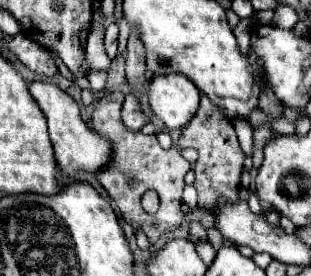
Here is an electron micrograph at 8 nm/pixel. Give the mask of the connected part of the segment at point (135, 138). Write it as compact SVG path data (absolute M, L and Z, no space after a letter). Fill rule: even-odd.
M110 92L104 98L100 98L94 104L94 112L92 112L92 128L98 134L104 134L112 140L114 144L114 162L104 168L96 178L98 182L104 186L104 190L110 194L110 198L116 202L118 210L122 212L124 220L134 228L134 230L142 230L150 244L156 244L156 240L170 230L176 230L182 226L184 222L184 214L180 210L180 196L184 190L184 174L190 170L190 164L182 158L178 148L168 148L164 150L156 136L146 136L144 132L132 132L124 126L120 110L124 104L124 94L122 92ZM146 190L156 190L158 198L160 198L160 208L156 214L148 214L144 212L140 198L144 196Z

